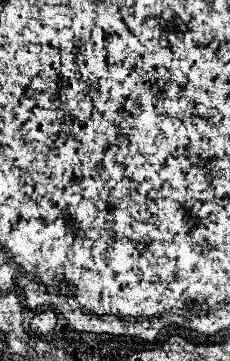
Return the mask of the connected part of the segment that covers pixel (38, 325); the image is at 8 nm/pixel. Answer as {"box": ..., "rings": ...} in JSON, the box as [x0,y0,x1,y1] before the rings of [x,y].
{"box":[31,310,57,334],"rings":[[[45,310],[41,314],[37,314],[33,320],[31,320],[31,330],[35,334],[45,334],[45,332],[51,332],[55,328],[55,322],[57,322],[57,314],[55,310]]]}

